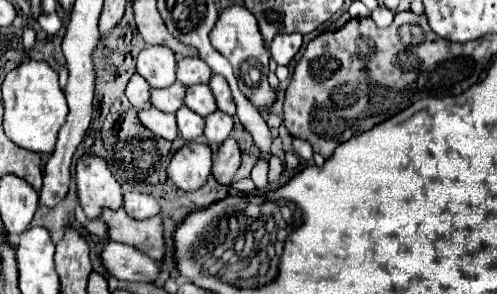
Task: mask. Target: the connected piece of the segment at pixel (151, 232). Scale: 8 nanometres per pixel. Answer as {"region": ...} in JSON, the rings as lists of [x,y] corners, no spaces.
{"region":[[[120,207],[116,211],[104,209],[100,219],[106,223],[108,241],[120,241],[120,243],[132,245],[152,259],[162,259],[164,243],[162,243],[162,219],[160,217],[136,221],[128,217],[126,211]]]}

